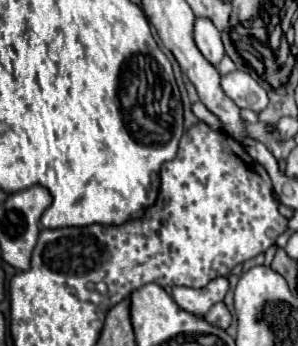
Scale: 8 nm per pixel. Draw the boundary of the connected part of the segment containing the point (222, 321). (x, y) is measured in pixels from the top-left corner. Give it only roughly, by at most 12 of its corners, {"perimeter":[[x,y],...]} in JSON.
{"perimeter":[[216,303],[204,317],[210,325],[228,329],[232,323],[224,303]]}

